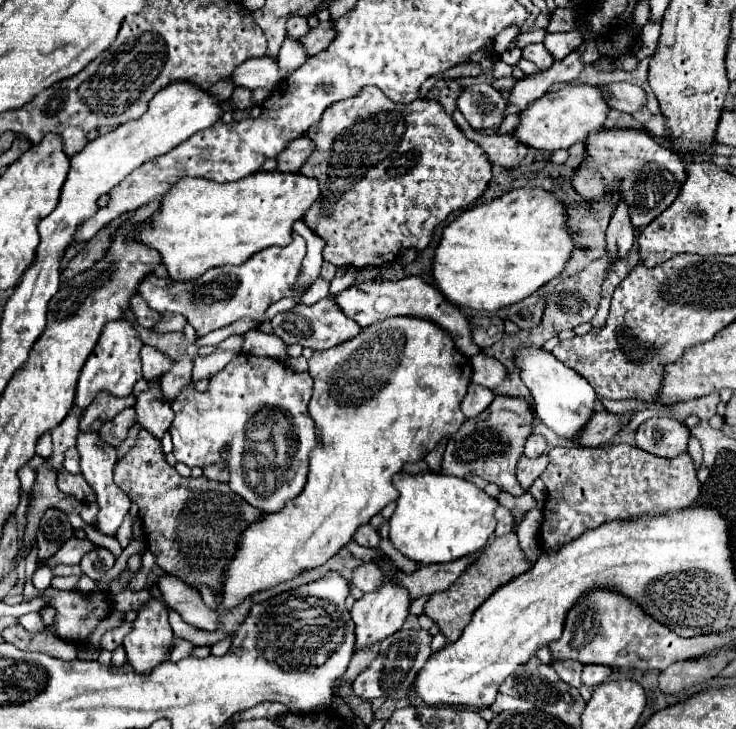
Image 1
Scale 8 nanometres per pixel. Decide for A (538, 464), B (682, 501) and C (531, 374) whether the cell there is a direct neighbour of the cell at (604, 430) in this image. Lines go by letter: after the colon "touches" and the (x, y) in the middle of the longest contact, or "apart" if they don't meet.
A: apart
B: touches (590, 447)
C: touches (585, 426)

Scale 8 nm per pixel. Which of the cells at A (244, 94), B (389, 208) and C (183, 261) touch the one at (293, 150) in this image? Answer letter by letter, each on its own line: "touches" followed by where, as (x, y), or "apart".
A: apart
B: touches (311, 154)
C: touches (287, 171)

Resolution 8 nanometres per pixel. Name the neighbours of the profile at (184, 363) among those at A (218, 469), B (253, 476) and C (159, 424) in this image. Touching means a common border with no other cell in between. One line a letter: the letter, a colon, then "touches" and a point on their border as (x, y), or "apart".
A: apart
B: touches (179, 393)
C: touches (161, 394)

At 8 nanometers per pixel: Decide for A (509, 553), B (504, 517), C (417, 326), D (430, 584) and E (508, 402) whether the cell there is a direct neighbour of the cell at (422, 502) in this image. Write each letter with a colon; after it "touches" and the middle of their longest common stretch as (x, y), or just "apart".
A: touches (485, 545)
B: touches (495, 518)
C: touches (394, 487)
D: touches (449, 560)
E: touches (452, 475)

